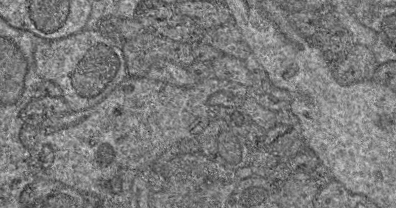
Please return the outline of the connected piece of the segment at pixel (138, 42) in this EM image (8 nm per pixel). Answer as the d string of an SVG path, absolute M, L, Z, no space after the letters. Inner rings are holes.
M142 31L122 45L127 74L131 78L146 77L150 67L161 60L187 68L195 62L192 46Z

